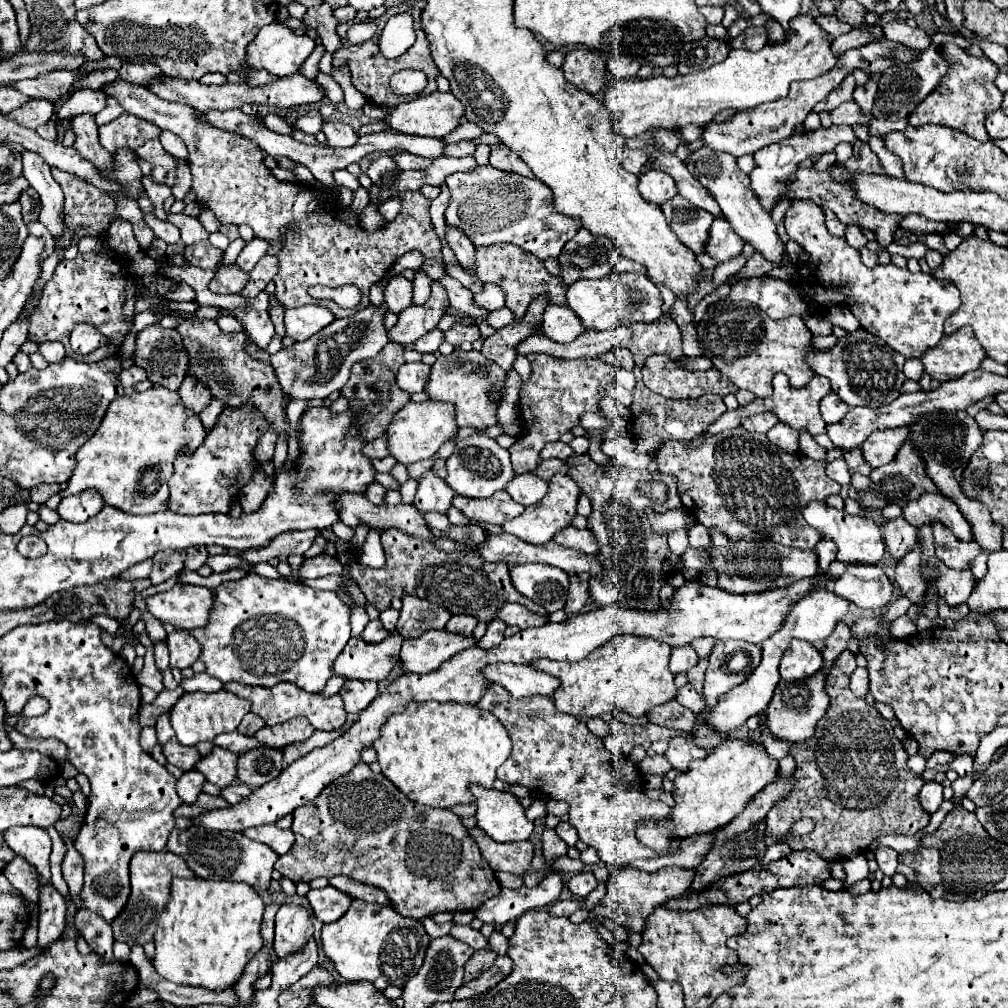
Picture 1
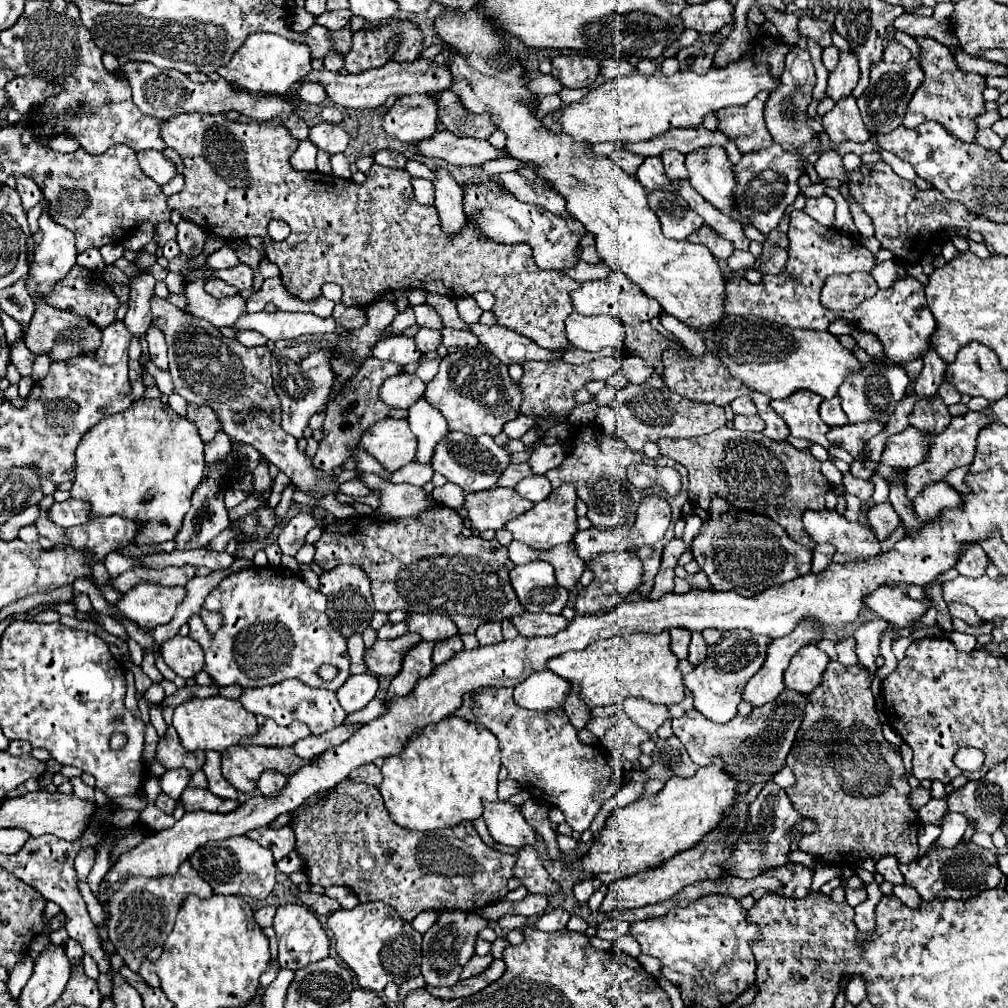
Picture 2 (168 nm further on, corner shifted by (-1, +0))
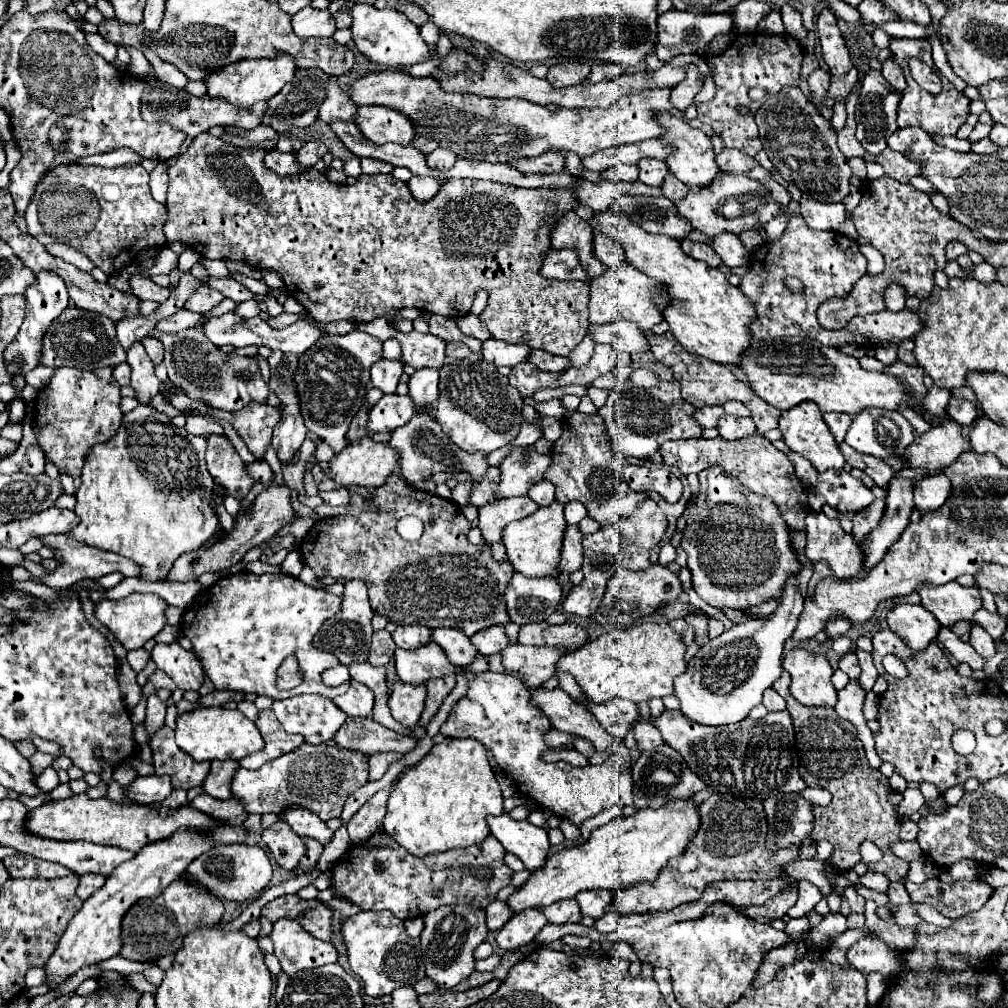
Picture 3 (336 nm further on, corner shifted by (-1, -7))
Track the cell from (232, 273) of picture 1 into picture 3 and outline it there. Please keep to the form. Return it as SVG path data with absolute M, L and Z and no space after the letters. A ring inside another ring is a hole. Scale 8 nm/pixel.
M199 287L191 293L191 297L185 301L185 309L189 311L197 311L197 313L205 313L209 309L213 309L219 301L223 299L223 295L211 287Z

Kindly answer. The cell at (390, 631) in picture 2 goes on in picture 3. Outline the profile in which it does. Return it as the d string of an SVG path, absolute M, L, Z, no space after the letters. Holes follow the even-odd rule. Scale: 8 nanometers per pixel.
M399 625L393 633L393 641L401 649L417 649L431 641L429 627L413 627L413 625Z

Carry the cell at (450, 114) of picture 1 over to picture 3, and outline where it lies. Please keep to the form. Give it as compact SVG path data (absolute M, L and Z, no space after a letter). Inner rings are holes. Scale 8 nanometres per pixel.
M359 107L355 113L355 125L375 145L399 143L409 145L413 141L413 125L405 115L387 107Z

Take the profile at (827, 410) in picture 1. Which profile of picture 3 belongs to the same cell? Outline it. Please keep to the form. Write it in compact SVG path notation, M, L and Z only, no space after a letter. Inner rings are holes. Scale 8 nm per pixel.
M823 413L823 419L829 425L831 433L835 435L837 443L841 443L845 439L845 433L847 433L849 425L851 425L851 417L845 415L845 413Z

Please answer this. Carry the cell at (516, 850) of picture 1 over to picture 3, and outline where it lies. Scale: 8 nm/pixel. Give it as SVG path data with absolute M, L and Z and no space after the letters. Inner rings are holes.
M575 899L557 901L543 909L549 923L577 923L581 919L581 911Z

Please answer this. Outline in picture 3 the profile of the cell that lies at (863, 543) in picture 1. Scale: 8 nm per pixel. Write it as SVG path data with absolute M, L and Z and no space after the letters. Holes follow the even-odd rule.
M809 513L805 519L807 547L811 563L825 561L837 579L855 577L861 569L863 555L855 539L843 533L839 519L827 519L823 513Z

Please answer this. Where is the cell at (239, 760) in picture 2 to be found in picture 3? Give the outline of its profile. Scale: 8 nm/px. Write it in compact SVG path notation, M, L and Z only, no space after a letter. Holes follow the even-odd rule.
M331 741L309 745L303 743L295 751L265 763L257 771L237 769L233 779L233 797L245 803L249 813L275 813L281 815L289 807L303 807L319 815L321 821L329 821L341 815L347 797L367 783L367 755L343 749Z

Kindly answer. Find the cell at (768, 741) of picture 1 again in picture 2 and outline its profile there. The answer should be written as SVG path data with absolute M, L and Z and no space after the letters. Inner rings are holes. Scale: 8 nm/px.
M783 766L779 772L775 772L773 782L775 782L777 786L781 786L781 788L789 788L789 786L795 782L795 776L793 776L793 772L791 772L789 766Z

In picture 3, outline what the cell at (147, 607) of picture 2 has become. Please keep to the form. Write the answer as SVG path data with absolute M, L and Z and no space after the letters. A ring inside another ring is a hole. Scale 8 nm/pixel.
M131 593L123 599L101 599L95 603L95 617L113 633L115 641L121 643L127 651L141 649L149 639L153 639L165 627L165 609L167 603L157 595L141 595Z

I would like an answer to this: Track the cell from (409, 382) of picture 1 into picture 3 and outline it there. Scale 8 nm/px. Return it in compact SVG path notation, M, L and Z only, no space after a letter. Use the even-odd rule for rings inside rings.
M383 395L369 411L367 431L369 435L379 431L393 431L395 427L401 427L401 423L407 423L413 411L415 403L409 399L409 395Z

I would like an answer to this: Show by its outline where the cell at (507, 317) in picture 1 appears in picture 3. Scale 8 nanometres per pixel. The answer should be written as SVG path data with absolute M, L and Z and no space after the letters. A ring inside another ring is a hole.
M463 315L463 317L459 317L457 319L457 327L461 329L461 333L465 333L465 335L469 335L469 337L475 337L475 339L479 339L479 341L485 341L485 339L489 339L489 331L487 331L487 327L479 321L479 317L477 315Z

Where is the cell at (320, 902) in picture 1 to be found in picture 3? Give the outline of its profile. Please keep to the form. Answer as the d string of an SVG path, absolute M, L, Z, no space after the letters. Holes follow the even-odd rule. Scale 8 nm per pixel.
M283 895L269 901L263 907L261 915L267 917L271 923L277 923L277 919L293 919L313 937L321 941L333 941L333 911L321 901L305 901L297 895Z

